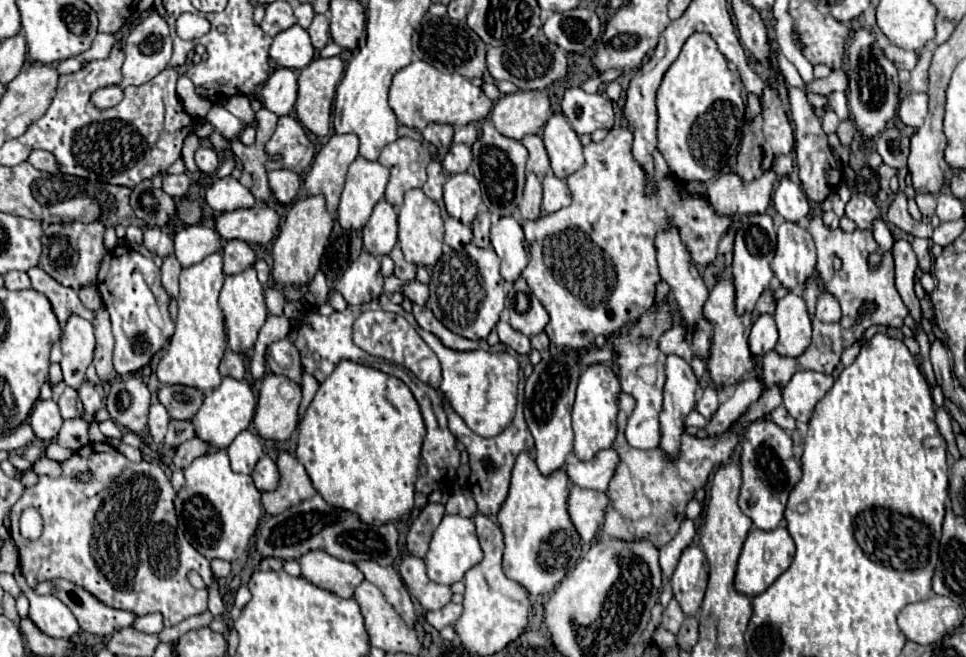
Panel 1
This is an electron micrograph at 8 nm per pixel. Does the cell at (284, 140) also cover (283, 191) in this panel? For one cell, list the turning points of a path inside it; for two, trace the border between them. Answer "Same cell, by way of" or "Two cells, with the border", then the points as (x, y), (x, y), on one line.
Two cells, with the border (267, 171), (285, 168), (288, 170), (292, 170), (292, 172), (296, 172), (296, 174), (300, 175)

